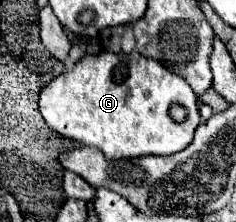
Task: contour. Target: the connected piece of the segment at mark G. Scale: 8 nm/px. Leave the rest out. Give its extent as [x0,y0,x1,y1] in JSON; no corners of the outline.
[40,51,200,159]

